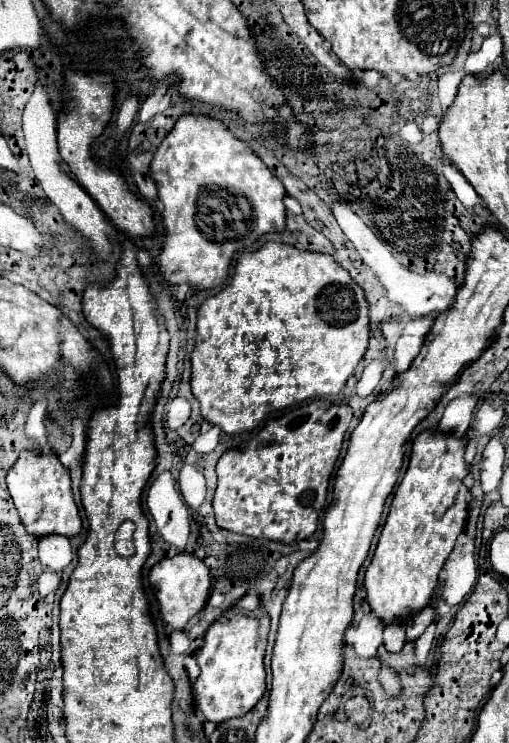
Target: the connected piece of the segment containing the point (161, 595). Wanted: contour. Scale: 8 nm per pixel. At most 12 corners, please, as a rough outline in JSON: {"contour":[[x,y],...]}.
{"contour":[[191,553],[161,559],[149,581],[163,621],[183,631],[205,607],[211,571]]}

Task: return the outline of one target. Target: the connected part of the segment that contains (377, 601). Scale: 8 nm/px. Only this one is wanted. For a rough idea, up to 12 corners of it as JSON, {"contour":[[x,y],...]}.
{"contour":[[463,437],[413,441],[365,573],[383,623],[429,605],[467,521]]}

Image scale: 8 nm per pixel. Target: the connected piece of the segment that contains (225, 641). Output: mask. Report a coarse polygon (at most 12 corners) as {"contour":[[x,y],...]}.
{"contour":[[227,611],[197,651],[195,699],[213,723],[265,693],[269,615]]}

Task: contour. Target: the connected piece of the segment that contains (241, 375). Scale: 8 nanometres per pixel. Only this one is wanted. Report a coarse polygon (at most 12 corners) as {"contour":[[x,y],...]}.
{"contour":[[265,243],[197,311],[191,391],[235,435],[337,395],[369,343],[331,255]]}

